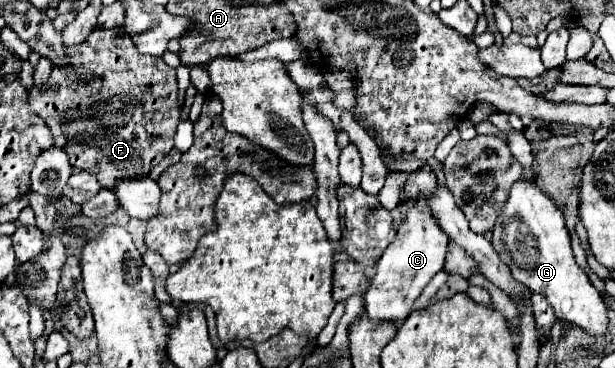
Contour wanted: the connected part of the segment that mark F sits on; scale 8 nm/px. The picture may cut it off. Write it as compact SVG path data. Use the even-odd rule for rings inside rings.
M96 29L94 41L84 41L80 45L66 47L66 59L66 67L52 67L52 73L44 87L34 85L28 91L28 109L32 113L38 113L46 121L46 125L52 129L54 143L68 153L72 167L94 173L102 187L114 189L114 183L118 179L148 175L150 169L160 163L174 145L174 133L180 115L176 105L176 71L168 67L160 57L142 55L134 47L130 35L120 33L118 29ZM80 73L94 73L102 83L100 91L94 93L86 79L78 79Z

